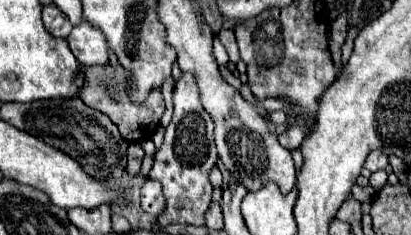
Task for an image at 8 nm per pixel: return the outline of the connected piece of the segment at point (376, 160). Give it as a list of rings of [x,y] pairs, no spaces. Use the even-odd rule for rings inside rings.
[[[370,152],[364,166],[366,166],[370,172],[378,172],[378,170],[386,170],[388,164],[390,164],[390,162],[388,162],[388,156],[386,156],[384,152]]]

